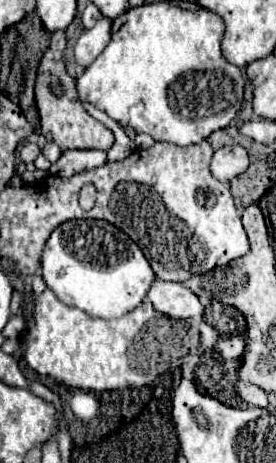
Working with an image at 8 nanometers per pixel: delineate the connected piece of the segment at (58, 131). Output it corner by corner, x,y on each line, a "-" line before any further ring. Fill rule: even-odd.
54,31
48,51
44,53
40,67
38,67
38,79
36,79
36,105
40,113
42,123
42,135
50,135
50,139
62,147
62,149
102,149
108,151
114,143
112,131
96,121
92,115
88,115
82,107
82,101
78,99
76,81
66,73
64,67
64,49
66,49
66,33

